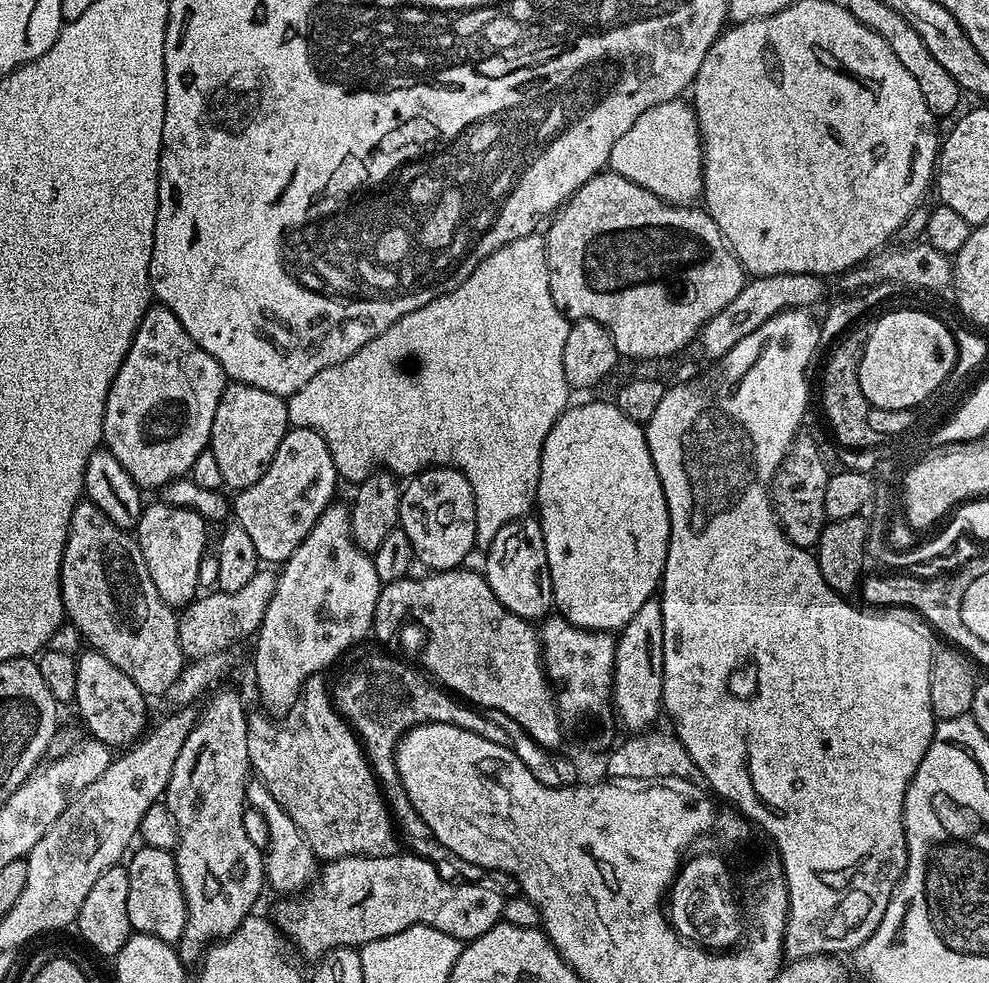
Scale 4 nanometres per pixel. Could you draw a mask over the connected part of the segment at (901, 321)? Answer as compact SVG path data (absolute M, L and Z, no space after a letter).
M904 308L901 312L888 312L872 328L872 333L867 333L864 342L864 353L860 363L860 385L862 394L866 394L869 405L873 408L885 408L886 410L902 410L903 408L919 409L923 400L928 400L944 384L944 379L952 376L952 368L956 364L956 339L952 337L952 328L944 325L936 316L931 316L928 312L911 312L910 309Z

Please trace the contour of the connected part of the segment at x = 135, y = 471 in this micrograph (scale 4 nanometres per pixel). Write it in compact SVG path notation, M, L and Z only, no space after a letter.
M149 307L108 391L103 447L109 448L114 458L122 462L126 474L134 478L139 488L163 490L170 482L187 477L194 466L194 458L209 447L214 410L218 410L225 387L226 377L222 366L218 366L218 362L210 358L210 354L206 354L206 350L202 350L202 346L198 346L190 334L186 334L182 322L178 322L168 308Z

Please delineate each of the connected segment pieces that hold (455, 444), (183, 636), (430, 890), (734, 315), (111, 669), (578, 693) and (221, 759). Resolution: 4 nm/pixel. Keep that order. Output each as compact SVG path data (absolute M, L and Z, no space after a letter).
M533 234L526 238L518 238L490 254L458 286L449 292L443 292L435 296L426 306L418 310L410 310L394 326L382 330L378 338L366 342L362 350L350 354L346 362L338 366L330 366L322 370L322 374L314 374L302 390L287 397L288 423L293 428L313 428L326 442L330 450L330 458L334 458L336 475L341 481L349 480L352 486L363 482L369 472L377 466L387 470L397 478L411 478L417 472L425 472L430 466L443 466L445 468L457 468L462 474L466 474L466 482L474 490L474 498L477 505L482 506L482 523L476 530L476 548L487 550L490 542L494 542L494 534L506 526L506 522L514 522L520 516L527 516L533 511L538 490L538 478L542 466L542 446L546 442L546 436L558 422L565 408L569 407L570 389L566 382L566 374L562 370L562 350L566 350L566 334L570 321L562 315L558 306L554 306L554 298L550 298L550 278L548 277L548 245L545 237Z
M261 570L254 574L254 578L250 578L250 582L246 582L246 586L242 586L242 590L237 592L212 590L209 596L201 595L187 605L179 617L180 625L178 626L178 642L180 643L180 649L184 651L185 657L189 661L201 660L215 652L226 652L235 649L237 647L235 644L239 640L246 639L247 636L249 638L255 637L259 633L260 623L266 614L266 606L270 606L270 598L274 598L276 578L277 573L275 571Z
M343 856L340 860L327 861L319 869L318 875L307 893L308 900L295 904L295 899L284 898L276 908L274 923L290 941L297 953L309 956L312 962L325 956L332 948L359 949L361 944L369 944L382 938L390 938L390 934L398 934L402 930L410 930L410 926L425 924L434 930L442 930L446 934L464 942L476 936L486 934L495 924L501 923L505 897L484 888L480 882L460 882L451 884L440 877L440 872L428 860L420 856Z
M774 274L773 276L757 276L749 279L742 290L738 290L734 302L729 302L723 310L718 310L710 322L704 324L698 337L700 352L708 362L721 360L725 354L746 334L754 334L762 322L774 318L778 313L791 308L811 309L824 296L825 281L814 274Z
M81 651L76 656L76 665L78 666L78 690L74 708L80 711L80 716L88 727L87 735L113 750L135 744L145 735L149 727L149 701L144 693L138 690L138 686L134 686L134 682L130 682L130 678L126 678L126 674L122 674L122 670L118 670L118 666L114 666L114 662L110 662L110 658L106 658L100 652Z
M552 614L539 625L538 635L544 667L549 681L555 685L560 723L569 733L589 736L603 750L611 749L617 739L612 706L612 675L616 665L613 633L591 632L574 626L562 614Z
M216 692L208 700L209 708L199 713L195 726L190 730L182 751L170 770L170 782L162 800L168 805L176 823L176 869L182 894L186 898L188 924L178 945L180 959L192 966L203 957L206 946L224 940L247 916L253 915L260 891L265 891L264 852L250 842L244 825L246 789L250 779L250 765L246 750L248 716L236 692Z

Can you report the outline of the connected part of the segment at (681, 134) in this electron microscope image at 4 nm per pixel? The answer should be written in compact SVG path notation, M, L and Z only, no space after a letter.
M677 98L650 106L650 110L614 142L608 168L668 204L695 205L704 195L704 147L700 145L700 127L691 103Z

